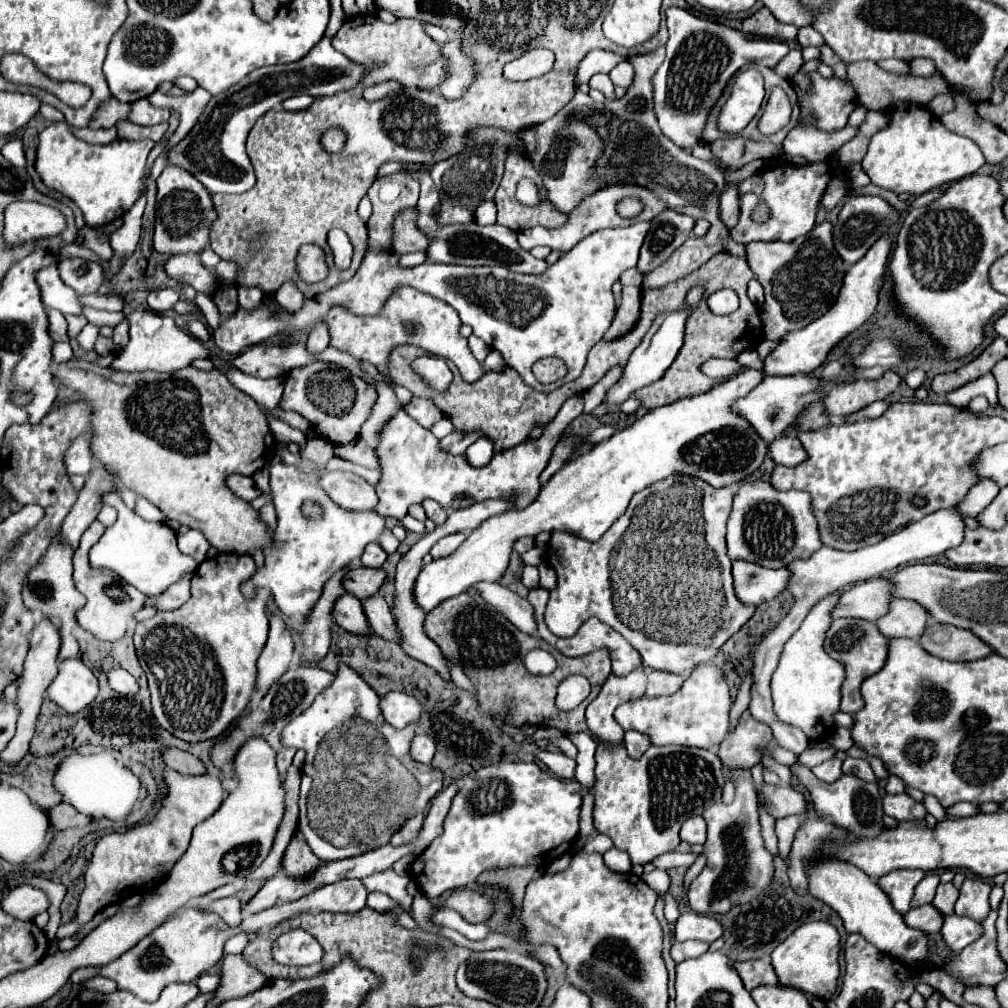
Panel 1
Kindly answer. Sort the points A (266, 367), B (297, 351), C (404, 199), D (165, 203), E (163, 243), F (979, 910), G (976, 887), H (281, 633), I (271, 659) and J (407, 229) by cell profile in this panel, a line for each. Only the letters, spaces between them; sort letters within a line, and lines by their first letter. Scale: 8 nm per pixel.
A B
C
D E
F G
H I
J

